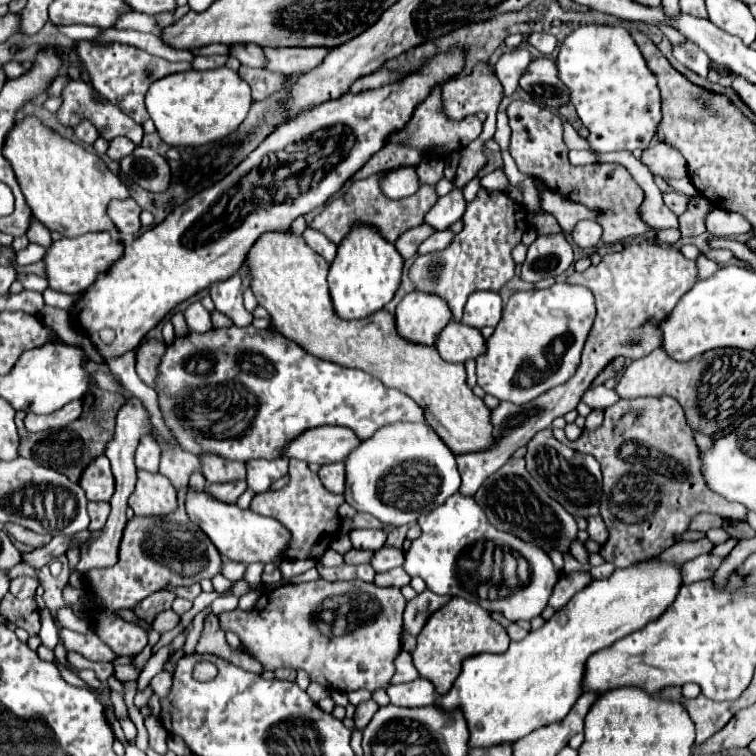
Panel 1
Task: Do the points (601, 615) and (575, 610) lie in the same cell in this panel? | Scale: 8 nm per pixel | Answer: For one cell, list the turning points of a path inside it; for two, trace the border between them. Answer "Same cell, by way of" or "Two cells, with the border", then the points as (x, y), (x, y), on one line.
Same cell, by way of (588, 614)

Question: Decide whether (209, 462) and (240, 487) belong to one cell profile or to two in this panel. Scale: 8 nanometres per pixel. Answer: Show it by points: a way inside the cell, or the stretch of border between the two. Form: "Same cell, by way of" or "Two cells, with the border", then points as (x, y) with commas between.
Two cells, with the border (208, 483), (218, 484), (247, 480)

